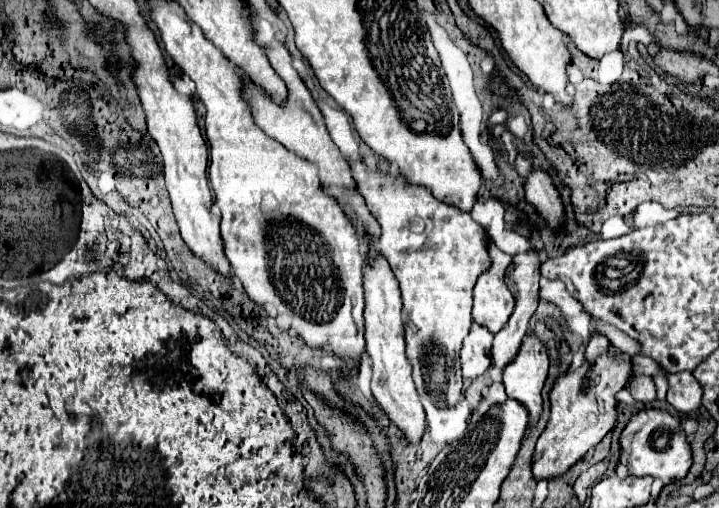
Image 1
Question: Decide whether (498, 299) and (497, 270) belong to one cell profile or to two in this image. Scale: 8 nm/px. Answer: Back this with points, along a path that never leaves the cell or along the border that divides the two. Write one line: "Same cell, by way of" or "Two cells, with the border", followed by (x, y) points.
Same cell, by way of (495, 291)

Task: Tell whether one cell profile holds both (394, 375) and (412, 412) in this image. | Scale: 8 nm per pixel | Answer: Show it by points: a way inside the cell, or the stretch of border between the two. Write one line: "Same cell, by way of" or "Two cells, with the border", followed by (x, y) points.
Same cell, by way of (399, 399)

